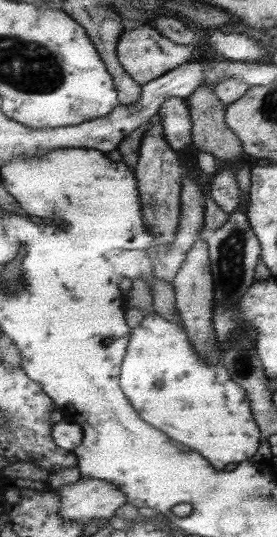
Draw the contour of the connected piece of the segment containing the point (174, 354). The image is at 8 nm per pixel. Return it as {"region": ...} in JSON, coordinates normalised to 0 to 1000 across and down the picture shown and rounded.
{"region":[[[531,579],[516,600],[477,613],[433,717],[495,767],[538,790],[733,847],[776,877],[834,875],[866,860],[913,853],[942,831],[942,801],[913,782],[892,728],[838,706],[812,680],[755,680],[722,665],[653,603],[625,601],[567,581]]]}

